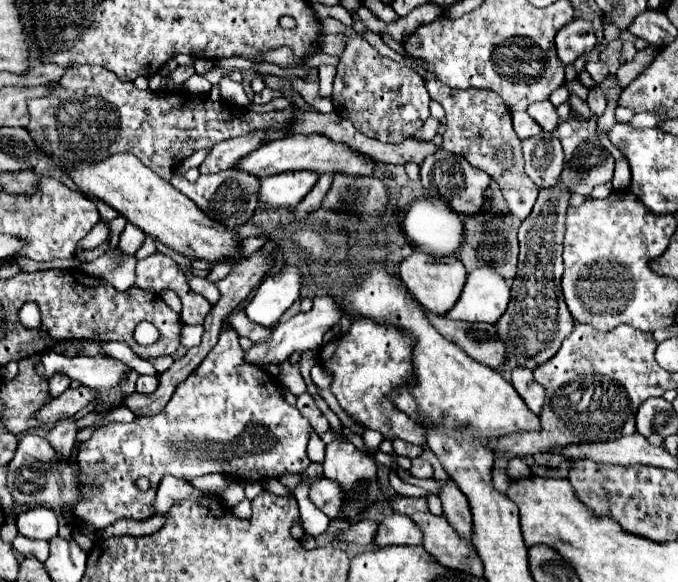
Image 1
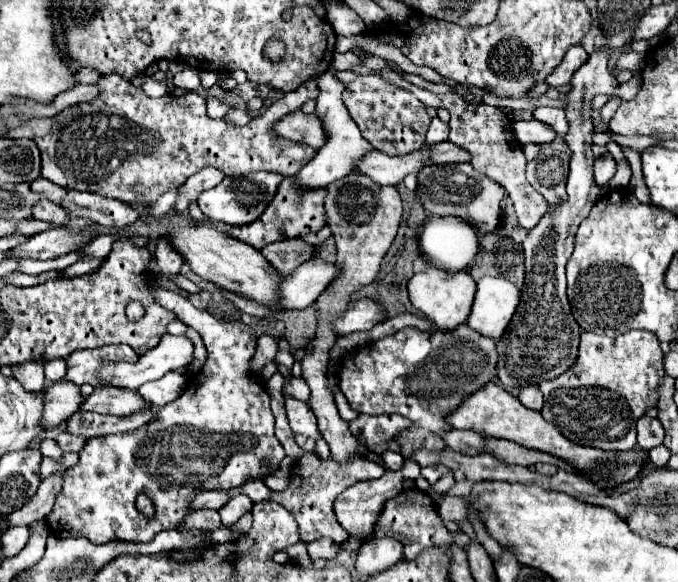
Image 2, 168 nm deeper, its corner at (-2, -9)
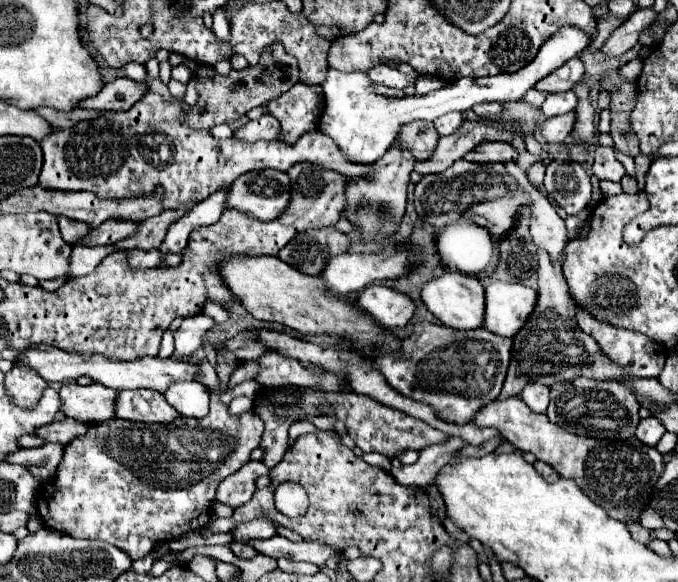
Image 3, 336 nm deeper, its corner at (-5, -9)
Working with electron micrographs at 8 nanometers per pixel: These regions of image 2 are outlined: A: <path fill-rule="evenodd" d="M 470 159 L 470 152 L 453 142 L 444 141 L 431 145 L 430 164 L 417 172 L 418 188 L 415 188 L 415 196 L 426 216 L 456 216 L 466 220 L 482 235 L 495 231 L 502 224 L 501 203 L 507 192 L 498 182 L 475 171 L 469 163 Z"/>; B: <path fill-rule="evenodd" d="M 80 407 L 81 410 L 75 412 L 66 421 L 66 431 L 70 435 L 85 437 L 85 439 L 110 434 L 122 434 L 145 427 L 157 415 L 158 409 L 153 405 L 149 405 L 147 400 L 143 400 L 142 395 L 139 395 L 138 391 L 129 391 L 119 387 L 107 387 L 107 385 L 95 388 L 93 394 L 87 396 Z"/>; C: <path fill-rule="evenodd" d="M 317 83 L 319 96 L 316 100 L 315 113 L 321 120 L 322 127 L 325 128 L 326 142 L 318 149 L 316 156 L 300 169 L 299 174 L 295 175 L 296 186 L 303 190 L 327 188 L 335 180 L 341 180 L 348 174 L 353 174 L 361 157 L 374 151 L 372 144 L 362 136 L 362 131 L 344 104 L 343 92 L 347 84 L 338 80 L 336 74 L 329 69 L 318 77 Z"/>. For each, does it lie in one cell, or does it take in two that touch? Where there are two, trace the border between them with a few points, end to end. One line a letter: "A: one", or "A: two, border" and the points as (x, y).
A: two, border (468, 163), (449, 163), (430, 164)
B: two, border (149, 405), (123, 416), (81, 410)
C: one

